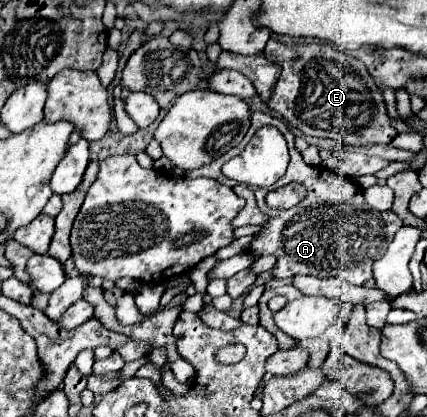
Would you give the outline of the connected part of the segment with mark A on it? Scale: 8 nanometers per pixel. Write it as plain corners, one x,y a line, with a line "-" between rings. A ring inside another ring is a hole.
254,112
250,132
254,134
262,126
276,126
284,134
290,148
290,164
286,174
276,184
272,184
272,188
252,188
260,210
270,216
262,232
254,238
252,252
260,256
274,254
278,258
272,270
274,278
290,278
298,274
328,278
328,270
334,270
350,284
362,286
366,280
372,278
374,260
386,252
388,244
392,242
398,228
404,226
404,222
392,210
372,210
364,202
360,186
356,186
352,180
342,178
340,174
322,166
308,166
302,160
302,154
294,148
294,134
282,118
274,118
264,112
-
290,182
302,184
306,188
306,198
290,210
268,208
264,202
266,194

